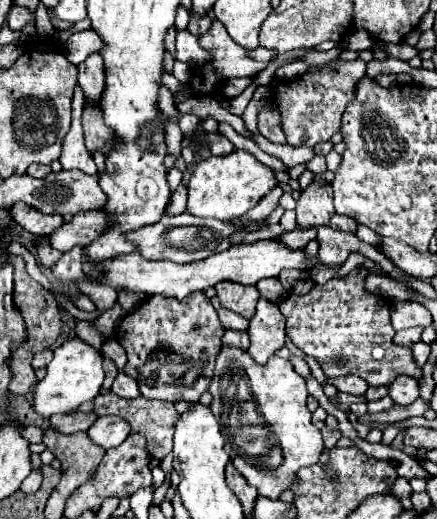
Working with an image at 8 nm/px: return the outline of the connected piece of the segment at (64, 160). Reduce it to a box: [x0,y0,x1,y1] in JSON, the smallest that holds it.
[59,84,97,174]

